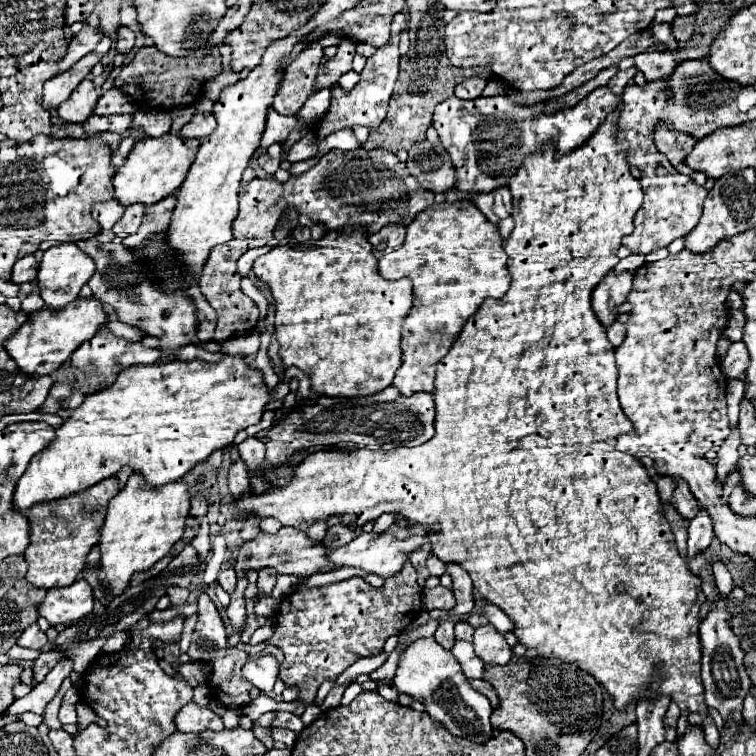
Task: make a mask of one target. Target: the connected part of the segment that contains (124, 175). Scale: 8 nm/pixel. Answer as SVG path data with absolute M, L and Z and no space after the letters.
M166 134L160 138L148 136L144 140L138 140L132 152L128 154L126 162L116 170L116 176L114 176L116 200L120 200L124 206L134 202L142 202L150 206L174 194L182 184L182 178L186 176L186 170L190 168L190 162L194 160L198 146L200 146L198 138L182 138L176 134Z

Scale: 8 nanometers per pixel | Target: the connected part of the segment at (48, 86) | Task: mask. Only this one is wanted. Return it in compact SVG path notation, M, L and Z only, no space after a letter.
M92 52L86 58L78 60L70 70L66 70L62 74L56 74L54 78L46 80L44 82L44 100L42 100L42 106L44 108L56 108L60 102L64 102L72 94L72 90L90 74L92 66L100 61L101 57Z

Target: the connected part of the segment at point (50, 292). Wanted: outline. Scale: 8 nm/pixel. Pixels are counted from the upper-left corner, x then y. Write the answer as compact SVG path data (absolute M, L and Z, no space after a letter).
M66 242L66 244L58 244L58 246L48 248L44 252L44 258L42 258L40 268L38 268L40 296L42 296L44 304L52 310L64 308L68 302L78 298L80 288L90 280L92 274L94 274L94 262L76 244Z

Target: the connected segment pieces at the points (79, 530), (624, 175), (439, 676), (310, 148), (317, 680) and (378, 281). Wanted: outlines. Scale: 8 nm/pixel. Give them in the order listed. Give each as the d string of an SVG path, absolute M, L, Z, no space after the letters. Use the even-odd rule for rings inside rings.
M118 478L94 484L84 492L72 494L70 498L60 498L51 502L36 504L28 510L30 522L30 544L24 552L28 560L26 580L36 588L64 588L76 582L80 570L84 568L84 558L90 548L98 542L98 526L106 516L106 506L114 494L118 494ZM65 500L68 506L65 506ZM68 514L68 516L66 516Z
M616 108L614 112L610 112L608 116L606 116L606 120L600 124L600 128L582 144L582 146L578 146L576 150L572 150L572 152L568 152L568 154L564 154L564 156L556 156L556 148L554 148L554 144L552 142L548 142L548 144L544 144L540 150L536 150L534 154L528 154L526 158L524 158L524 162L522 162L522 166L516 170L516 174L510 178L510 184L508 184L508 188L510 188L510 192L512 192L512 206L514 206L514 210L512 210L512 218L514 218L514 230L510 232L510 236L506 238L506 242L504 242L504 252L508 254L508 258L510 258L510 274L512 274L512 286L510 286L510 290L508 290L508 294L504 296L504 298L500 298L500 300L492 300L492 298L486 298L486 302L482 302L480 304L480 308L476 310L476 314L472 314L470 318L468 318L468 322L464 324L464 328L462 328L462 332L458 334L458 338L456 338L456 342L452 344L452 348L448 350L448 354L436 364L436 390L434 390L434 398L436 398L436 434L434 434L434 438L432 440L428 440L426 444L422 444L422 446L416 446L416 448L390 448L390 450L376 450L376 452L372 452L372 450L356 450L356 452L332 452L332 450L318 450L318 452L312 452L312 454L308 454L298 466L296 466L296 472L294 472L294 478L292 478L292 482L288 484L288 486L284 486L284 488L276 488L276 490L272 490L272 492L268 492L268 494L248 494L248 496L244 496L242 500L240 500L240 508L234 512L234 514L242 514L242 512L246 512L248 516L250 514L256 514L256 516L260 516L260 518L264 518L264 516L274 516L274 518L278 518L280 522L282 522L282 526L292 526L292 528L296 528L296 530L308 530L314 522L318 522L318 520L326 520L328 516L352 516L352 514L356 514L356 516L364 516L364 520L376 520L382 512L402 512L412 524L422 524L422 526L428 526L430 528L430 540L432 540L432 552L440 558L440 560L444 560L444 562L460 562L462 566L464 566L464 570L470 574L470 578L472 578L472 582L474 582L474 588L488 600L488 602L494 602L496 606L500 606L510 618L512 618L512 622L514 622L514 636L518 638L518 642L522 644L522 646L526 646L526 648L536 648L536 652L538 652L538 656L546 656L546 658L560 658L562 662L572 662L572 664L576 664L580 670L588 670L588 674L590 676L594 676L596 680L598 680L598 684L600 686L604 686L606 688L606 692L612 696L612 702L614 702L614 708L618 710L618 712L626 712L628 710L628 706L630 706L630 702L636 702L636 700L644 700L644 698L652 698L652 700L656 700L658 696L670 696L672 698L672 702L676 702L678 704L678 708L680 710L684 710L684 712L698 712L700 716L702 716L702 724L704 724L704 732L706 732L706 738L708 738L708 744L710 746L718 746L718 730L716 730L716 724L714 724L714 720L710 718L710 714L708 714L708 706L704 704L704 692L702 692L702 680L700 680L700 638L698 638L698 624L700 624L700 608L702 608L702 604L706 602L706 596L702 594L702 582L700 582L700 578L698 576L694 576L688 568L686 568L686 562L680 558L680 554L678 554L678 550L676 550L676 546L674 546L674 536L672 536L672 530L670 530L670 524L666 522L666 518L664 518L664 514L662 514L662 504L660 504L660 496L658 496L658 490L656 490L656 484L654 484L654 480L648 476L648 472L646 472L646 466L638 460L638 458L634 458L634 456L630 456L630 454L624 454L624 452L618 452L616 450L616 438L620 436L620 434L624 434L624 432L634 432L634 426L630 426L630 420L622 414L622 408L620 408L620 402L618 402L618 396L616 396L616 378L618 378L618 370L616 370L616 362L614 362L614 346L608 342L608 338L606 338L606 328L598 322L598 318L596 318L596 314L594 314L594 310L592 310L592 306L590 306L590 290L594 290L594 286L602 280L602 274L608 274L616 264L618 264L618 256L616 256L616 250L620 248L620 240L622 240L622 236L626 236L626 234L630 234L632 232L632 218L634 218L634 214L636 214L636 210L640 208L640 204L642 204L642 186L640 186L640 182L630 174L630 166L628 166L628 162L626 162L626 152L624 152L624 144L622 144L622 140L618 138L618 134L620 134L620 128L618 128L618 118L620 118L620 110ZM618 586L624 586L624 592L620 592L618 590ZM656 680L660 680L660 686L658 686L658 690L654 690L652 688L652 684L656 682Z
M420 638L402 652L394 684L398 692L410 694L414 700L424 702L426 712L436 722L446 726L454 736L466 736L472 742L486 742L486 738L492 736L490 700L466 682L466 676L462 670L458 670L452 654L444 650L434 638Z
M394 14L392 18L392 36L390 40L380 46L376 50L374 56L368 58L364 70L360 72L360 82L346 92L340 84L332 86L332 100L330 100L330 108L328 112L322 116L318 128L308 130L306 136L302 136L298 142L294 142L290 146L290 150L286 152L286 160L288 162L300 162L300 160L310 160L318 156L318 146L322 140L326 140L326 136L330 136L332 132L340 130L340 128L352 128L352 126L366 126L370 130L378 128L378 124L386 118L386 110L388 110L388 100L394 88L394 82L398 78L398 60L400 60L400 52L398 52L398 40L400 40L400 30L406 26L406 16L404 14Z
M410 560L398 574L390 576L382 588L370 586L364 578L348 578L328 586L298 588L284 598L276 616L276 632L270 638L270 644L284 652L284 662L280 666L284 684L298 686L300 700L310 704L324 680L338 678L362 656L378 654L386 638L406 630L414 612L418 616L422 610L422 590L418 584L408 586L408 582L416 582L416 570ZM384 606L386 620L382 618L384 614L378 614L384 612Z
M344 226L342 230L330 230L322 236L322 240L318 242L318 246L306 248L306 250L294 250L290 246L274 246L268 254L260 256L254 260L254 274L258 278L262 278L264 282L270 284L274 302L276 302L276 334L278 334L278 342L280 342L280 358L284 362L284 366L296 366L302 372L306 372L312 380L310 390L316 394L324 394L324 396L344 396L344 398L358 398L358 396L370 396L376 394L380 390L384 390L386 386L392 384L396 370L402 366L402 348L400 348L400 338L402 338L402 324L404 318L408 316L410 308L412 308L412 282L410 278L400 278L400 280L384 280L378 274L378 260L372 254L372 246L364 234L364 230L360 226Z

